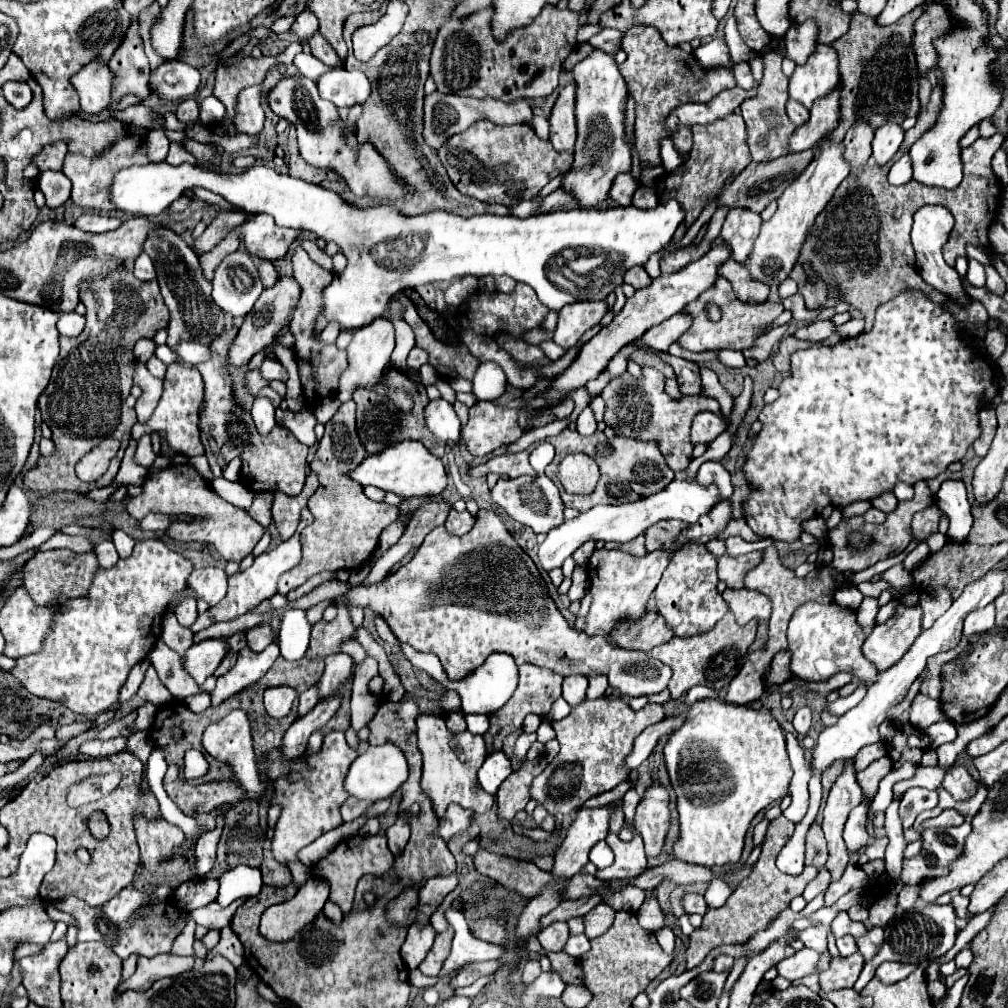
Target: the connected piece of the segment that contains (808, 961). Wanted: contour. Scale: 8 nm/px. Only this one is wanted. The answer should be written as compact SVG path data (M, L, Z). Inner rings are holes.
M802 948L798 950L794 956L780 960L780 964L776 964L778 976L794 982L802 976L807 976L813 972L819 960L819 953L810 950L810 948Z

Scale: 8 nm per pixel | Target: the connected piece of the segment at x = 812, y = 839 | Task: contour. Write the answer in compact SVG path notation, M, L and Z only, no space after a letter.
M818 814L816 822L810 826L806 834L806 864L816 866L816 868L822 868L826 862L826 840L820 828L820 818L822 816Z

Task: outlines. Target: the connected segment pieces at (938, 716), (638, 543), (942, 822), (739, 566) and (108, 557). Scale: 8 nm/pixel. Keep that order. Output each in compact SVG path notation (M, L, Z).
M918 694L910 708L910 724L914 724L916 728L922 730L922 728L928 728L930 724L940 722L940 720L946 720L946 716L942 716L940 702L932 700L924 694Z
M638 536L638 538L634 538L634 540L628 542L628 544L610 544L608 548L626 550L626 552L632 554L632 556L646 556L646 554L648 554L646 548L644 548L644 536Z
M950 808L950 810L944 810L940 816L936 816L936 818L928 818L928 820L924 820L924 828L938 828L938 826L958 826L958 824L962 824L964 822L964 816L958 812L958 810L954 810L954 808Z
M750 552L744 556L718 556L718 578L726 582L728 588L744 588L742 576L746 574L746 568L754 568L758 564L760 552Z
M98 544L96 546L96 556L98 556L98 562L100 562L100 566L104 568L110 568L110 566L114 566L116 562L118 562L118 554L116 554L116 548L112 546L112 544Z

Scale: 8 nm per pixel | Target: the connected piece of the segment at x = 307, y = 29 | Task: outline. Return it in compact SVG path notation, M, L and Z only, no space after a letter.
M304 10L304 12L296 18L296 22L294 22L294 26L292 26L292 32L296 32L296 34L300 36L300 42L302 42L304 52L310 53L306 36L312 36L318 29L318 18L316 18L312 12L306 12L306 10Z

